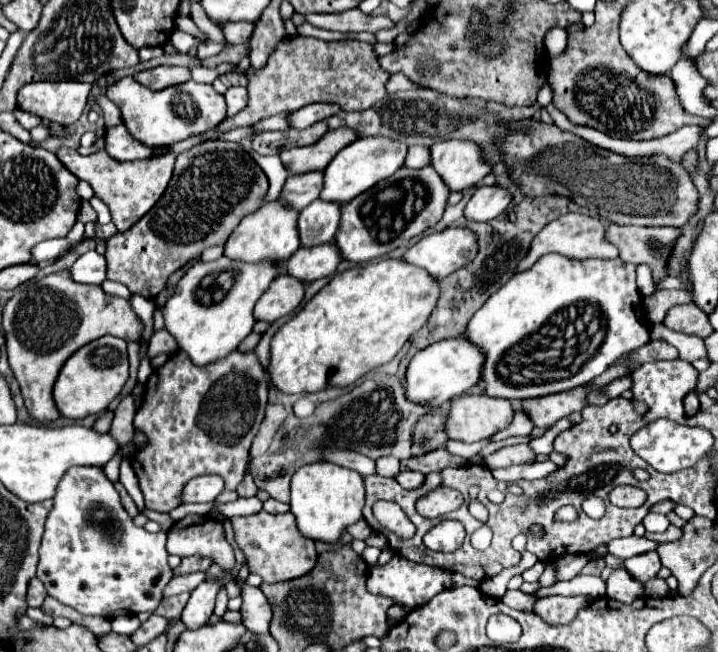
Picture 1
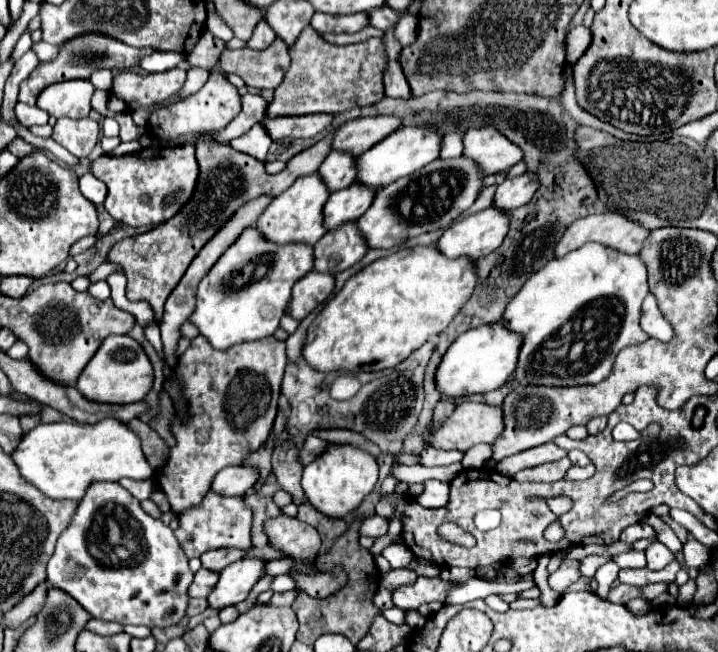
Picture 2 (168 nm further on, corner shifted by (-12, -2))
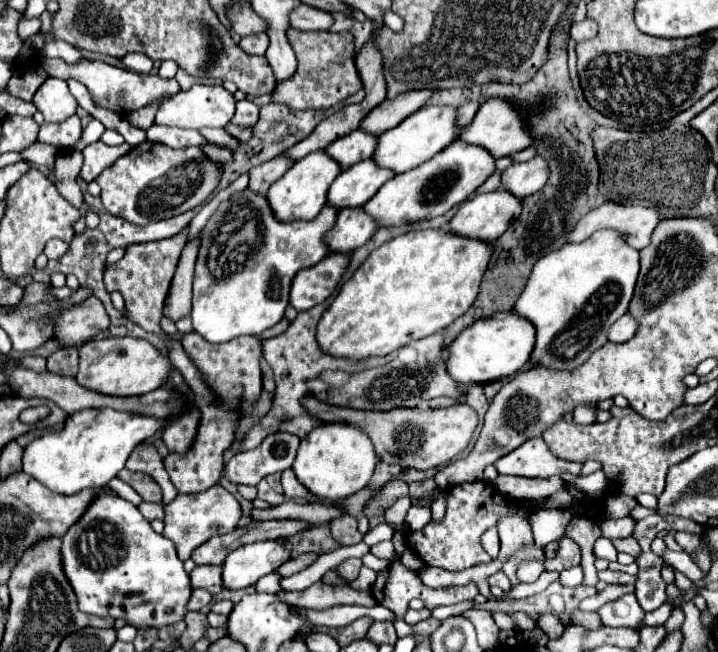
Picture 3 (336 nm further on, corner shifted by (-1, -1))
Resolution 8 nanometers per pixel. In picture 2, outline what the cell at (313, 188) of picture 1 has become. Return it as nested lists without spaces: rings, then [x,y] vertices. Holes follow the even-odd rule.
[[[330,152],[326,156],[326,160],[322,162],[322,166],[318,168],[318,174],[322,178],[322,182],[326,184],[328,192],[336,192],[336,190],[344,190],[348,188],[354,178],[356,178],[356,168],[354,168],[354,156],[350,156],[348,152]]]

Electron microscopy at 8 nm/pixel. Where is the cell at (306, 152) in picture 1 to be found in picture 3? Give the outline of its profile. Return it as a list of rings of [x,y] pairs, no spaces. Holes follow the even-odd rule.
[[[429,89],[421,91],[411,91],[411,93],[401,93],[395,99],[385,99],[381,105],[377,105],[363,121],[361,129],[367,133],[381,135],[387,129],[393,129],[399,125],[403,119],[407,119],[411,113],[421,109],[425,101],[433,95]]]

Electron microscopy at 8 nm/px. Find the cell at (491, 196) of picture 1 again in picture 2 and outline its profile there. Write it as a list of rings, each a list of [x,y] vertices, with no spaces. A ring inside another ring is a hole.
[[[522,174],[516,178],[504,180],[496,190],[496,196],[492,200],[492,208],[498,208],[502,212],[516,210],[532,198],[536,188],[538,188],[538,182],[536,182],[534,174]]]

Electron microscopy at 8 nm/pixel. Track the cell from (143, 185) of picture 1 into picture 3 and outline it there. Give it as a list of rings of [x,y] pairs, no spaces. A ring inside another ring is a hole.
[[[143,141],[113,167],[105,169],[105,173],[99,175],[97,183],[101,185],[103,207],[111,215],[135,225],[149,225],[201,205],[217,187],[221,173],[221,165],[209,161],[201,145],[171,149],[161,143]]]

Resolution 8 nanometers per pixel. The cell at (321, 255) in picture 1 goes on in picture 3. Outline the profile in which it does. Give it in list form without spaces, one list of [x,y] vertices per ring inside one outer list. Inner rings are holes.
[[[349,207],[339,211],[337,223],[327,233],[325,241],[331,251],[353,253],[357,247],[365,245],[377,229],[379,229],[377,221],[367,217],[363,207]]]

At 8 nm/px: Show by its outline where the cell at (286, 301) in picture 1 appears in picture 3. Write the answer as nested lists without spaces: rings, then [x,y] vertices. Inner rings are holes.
[[[327,253],[327,257],[295,275],[291,285],[289,303],[297,311],[307,311],[319,303],[323,303],[335,291],[337,283],[345,275],[349,267],[351,255],[345,253]]]

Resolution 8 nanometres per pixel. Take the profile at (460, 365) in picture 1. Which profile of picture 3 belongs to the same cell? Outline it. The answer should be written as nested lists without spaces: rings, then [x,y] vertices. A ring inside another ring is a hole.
[[[513,311],[495,313],[493,317],[475,321],[449,345],[451,355],[447,359],[447,371],[461,385],[479,385],[515,375],[529,361],[535,335],[537,331],[533,329],[531,321],[517,317]]]

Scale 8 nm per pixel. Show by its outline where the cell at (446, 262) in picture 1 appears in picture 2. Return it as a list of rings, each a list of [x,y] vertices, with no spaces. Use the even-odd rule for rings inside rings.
[[[486,208],[478,214],[466,216],[444,230],[436,248],[450,260],[466,256],[476,262],[484,254],[496,250],[508,232],[508,218],[502,210]]]

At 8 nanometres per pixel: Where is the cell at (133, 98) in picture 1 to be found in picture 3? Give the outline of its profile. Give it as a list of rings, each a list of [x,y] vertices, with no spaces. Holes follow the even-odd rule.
[[[193,85],[189,91],[181,91],[171,99],[165,99],[159,109],[155,123],[171,125],[183,129],[201,129],[201,127],[225,127],[235,113],[235,99],[221,85]]]

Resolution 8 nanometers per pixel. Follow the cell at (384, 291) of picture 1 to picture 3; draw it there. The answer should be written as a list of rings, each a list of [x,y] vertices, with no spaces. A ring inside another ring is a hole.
[[[413,229],[387,241],[365,259],[321,317],[317,325],[317,341],[321,349],[335,357],[365,359],[371,355],[387,355],[415,339],[423,339],[449,327],[473,305],[491,255],[493,243],[475,237],[461,237],[445,229]]]

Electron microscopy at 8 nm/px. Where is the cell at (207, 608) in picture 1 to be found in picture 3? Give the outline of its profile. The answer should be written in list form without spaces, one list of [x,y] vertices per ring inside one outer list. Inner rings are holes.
[[[287,539],[255,541],[241,545],[229,553],[223,563],[225,589],[243,589],[257,583],[263,575],[273,573],[285,561],[291,559],[291,543]]]

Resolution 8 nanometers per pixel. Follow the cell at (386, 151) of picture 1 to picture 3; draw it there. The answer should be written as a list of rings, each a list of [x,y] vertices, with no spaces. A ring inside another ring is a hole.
[[[453,105],[421,107],[419,111],[409,115],[405,121],[401,121],[397,127],[385,131],[379,137],[379,147],[373,155],[373,159],[381,167],[393,169],[395,173],[405,173],[409,169],[419,167],[421,163],[429,161],[441,149],[445,149],[455,139],[459,139],[461,133],[463,133],[463,127],[457,125],[457,109],[453,109]]]

